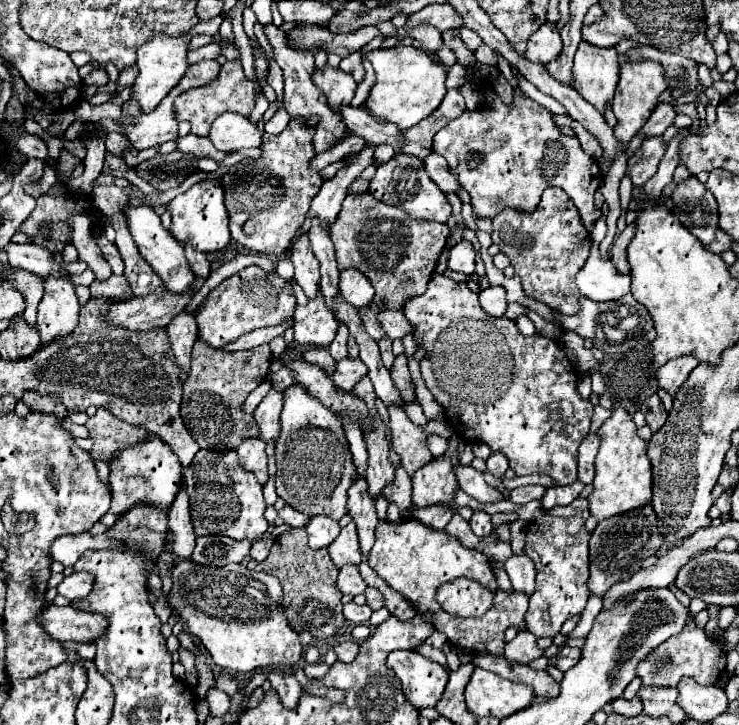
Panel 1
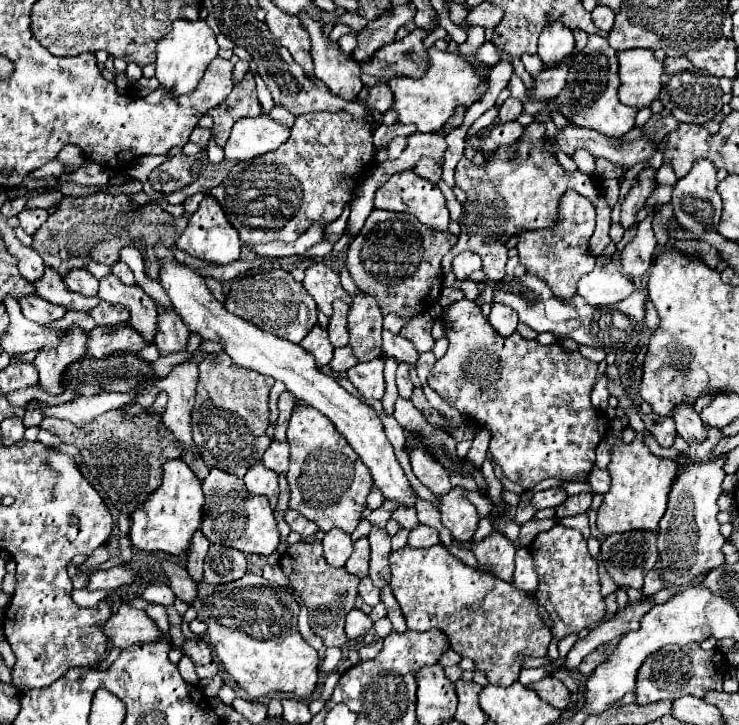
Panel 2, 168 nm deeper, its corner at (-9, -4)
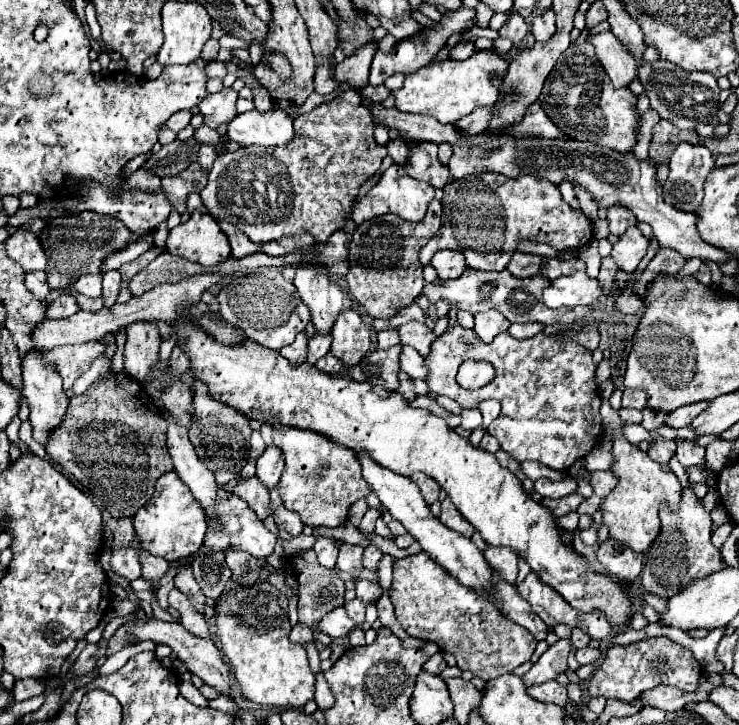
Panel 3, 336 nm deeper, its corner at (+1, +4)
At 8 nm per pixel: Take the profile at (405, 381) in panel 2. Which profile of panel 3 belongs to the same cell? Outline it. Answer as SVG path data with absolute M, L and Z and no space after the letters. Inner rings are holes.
M399 371L399 389L397 389L401 395L403 395L403 399L407 399L407 401L413 401L413 397L415 397L415 391L413 391L413 381L411 381L411 377L407 375L407 373L403 373L403 371Z

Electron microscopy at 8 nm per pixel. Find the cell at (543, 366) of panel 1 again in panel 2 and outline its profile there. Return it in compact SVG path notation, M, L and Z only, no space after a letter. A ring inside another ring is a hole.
M467 299L445 307L439 319L445 327L449 349L435 361L427 383L457 411L467 413L471 419L491 429L493 439L489 451L503 473L525 491L547 477L585 481L595 463L595 447L607 431L607 419L593 409L589 401L597 377L597 363L587 361L579 351L567 351L561 345L539 345L539 341L527 341L519 333L499 337L481 315L481 309Z

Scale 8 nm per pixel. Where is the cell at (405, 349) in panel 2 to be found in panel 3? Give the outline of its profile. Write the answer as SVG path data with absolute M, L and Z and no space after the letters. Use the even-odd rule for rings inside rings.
M403 345L401 347L401 353L399 353L399 367L401 371L405 371L409 377L413 379L425 379L425 363L423 363L423 357L409 345Z

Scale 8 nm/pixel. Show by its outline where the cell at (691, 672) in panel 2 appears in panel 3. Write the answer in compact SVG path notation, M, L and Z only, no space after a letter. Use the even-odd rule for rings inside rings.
M651 637L637 643L615 645L607 649L601 667L597 667L595 675L589 681L589 693L593 697L603 695L607 699L613 697L627 703L637 699L645 689L653 689L659 685L671 685L679 687L681 691L693 693L699 689L701 675L703 669L687 647L671 641L669 637Z

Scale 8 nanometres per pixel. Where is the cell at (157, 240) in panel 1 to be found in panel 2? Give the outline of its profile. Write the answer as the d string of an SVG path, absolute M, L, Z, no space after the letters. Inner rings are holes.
M157 245L155 253L161 259L159 283L163 285L163 289L171 297L171 303L173 303L177 315L183 319L183 323L187 325L187 329L191 333L199 335L203 341L215 341L215 343L223 345L225 353L235 361L235 365L245 367L245 369L253 369L257 373L265 373L277 381L283 381L285 387L297 397L297 401L315 407L317 411L321 411L325 417L329 417L333 421L337 431L351 443L355 453L367 465L375 487L383 493L385 499L397 501L399 505L405 505L405 507L415 507L415 503L417 503L415 491L411 489L399 461L395 459L393 447L383 431L381 419L377 417L377 413L369 405L365 405L357 397L349 395L333 377L321 373L315 367L315 359L311 357L311 353L303 351L301 345L279 339L267 331L261 331L253 323L231 315L211 295L211 291L205 285L205 279L197 271L193 271L191 267L179 265L169 247Z

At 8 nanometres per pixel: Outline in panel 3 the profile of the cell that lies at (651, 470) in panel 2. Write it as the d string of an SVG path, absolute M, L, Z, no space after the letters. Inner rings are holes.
M619 433L613 439L613 459L615 463L611 467L611 473L617 477L619 483L601 503L603 523L609 527L609 535L613 539L623 541L633 551L647 551L661 527L659 503L669 501L669 507L677 505L677 501L681 499L681 483L669 465L659 465L645 451L629 443Z

